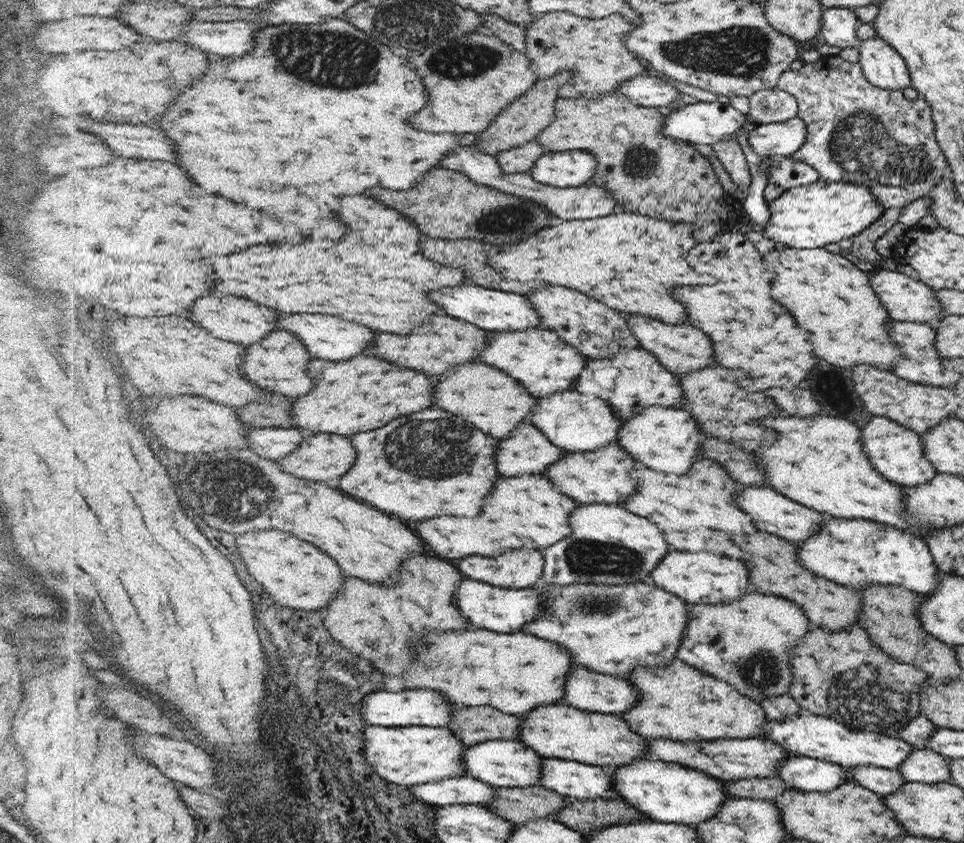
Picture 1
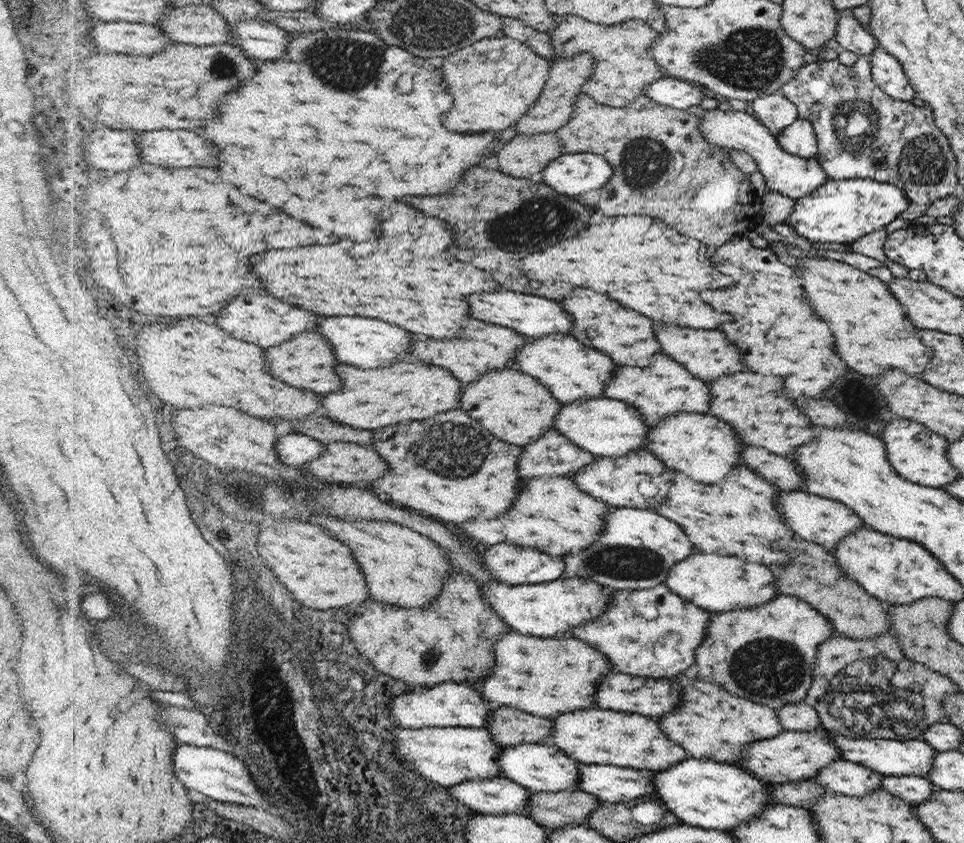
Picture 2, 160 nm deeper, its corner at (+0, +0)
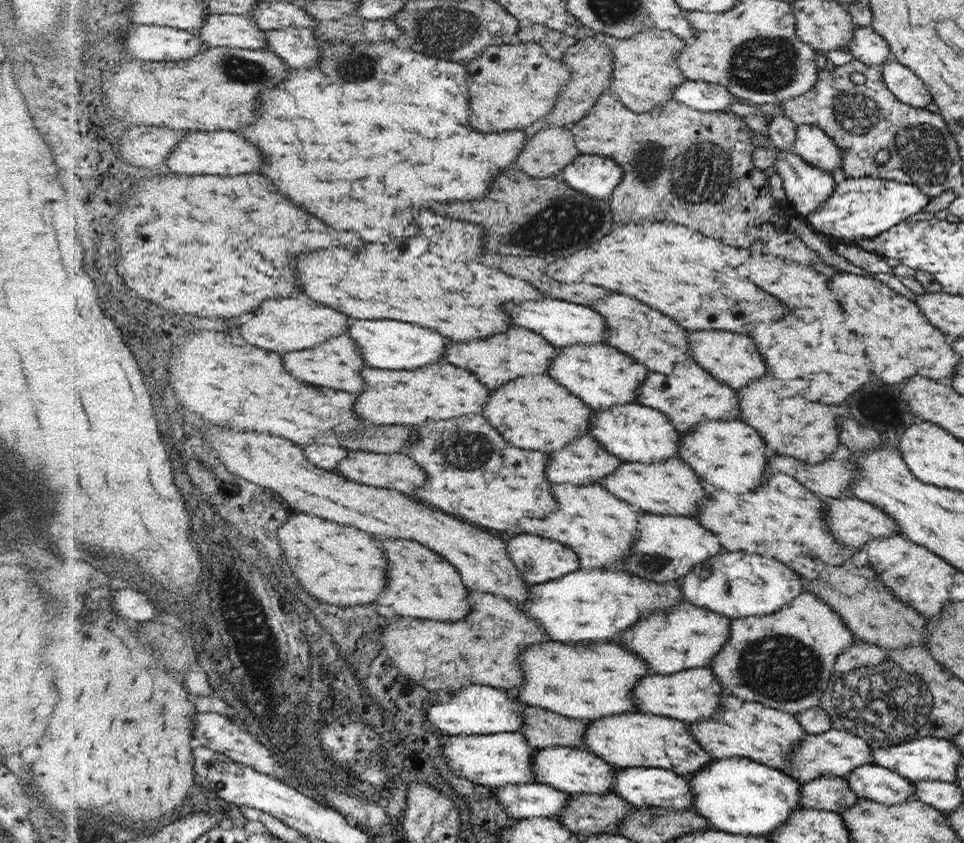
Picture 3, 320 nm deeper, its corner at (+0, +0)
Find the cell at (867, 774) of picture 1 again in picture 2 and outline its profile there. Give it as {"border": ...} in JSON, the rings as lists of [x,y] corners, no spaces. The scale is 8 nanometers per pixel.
{"border":[[[883,775],[882,786],[890,794],[904,799],[912,805],[926,802],[937,789],[934,783],[931,783],[926,777],[918,775]]]}

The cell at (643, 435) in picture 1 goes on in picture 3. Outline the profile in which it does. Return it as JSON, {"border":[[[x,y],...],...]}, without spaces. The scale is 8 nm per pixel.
{"border":[[[736,419],[706,421],[695,426],[693,430],[681,433],[679,458],[687,462],[702,481],[706,480],[708,483],[724,488],[724,490],[730,490],[730,492],[756,490],[757,486],[762,485],[768,471],[772,469],[771,463],[768,462],[768,455],[772,455],[772,452],[763,439],[763,435],[744,421]]]}

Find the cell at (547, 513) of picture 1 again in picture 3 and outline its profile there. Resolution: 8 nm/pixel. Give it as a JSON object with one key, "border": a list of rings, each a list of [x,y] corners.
{"border":[[[560,484],[554,486],[558,510],[556,514],[542,518],[542,520],[528,520],[522,522],[521,534],[536,534],[542,538],[550,538],[556,542],[566,544],[566,547],[576,550],[580,554],[582,568],[600,569],[608,564],[620,565],[622,558],[631,554],[634,546],[634,538],[640,534],[638,520],[642,514],[647,514],[638,505],[616,498],[611,491],[607,491],[602,485],[572,486],[572,484]]]}

